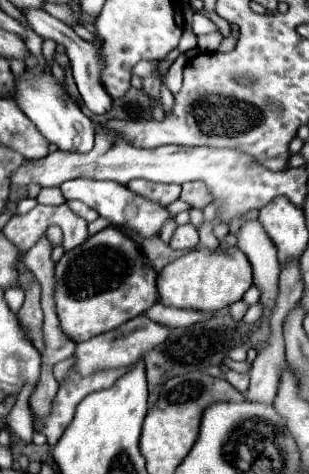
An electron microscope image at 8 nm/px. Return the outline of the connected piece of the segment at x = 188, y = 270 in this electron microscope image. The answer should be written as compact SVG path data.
M196 248L178 260L166 264L158 274L158 302L174 308L188 308L198 312L218 312L238 302L252 284L252 266L240 248L230 252Z

